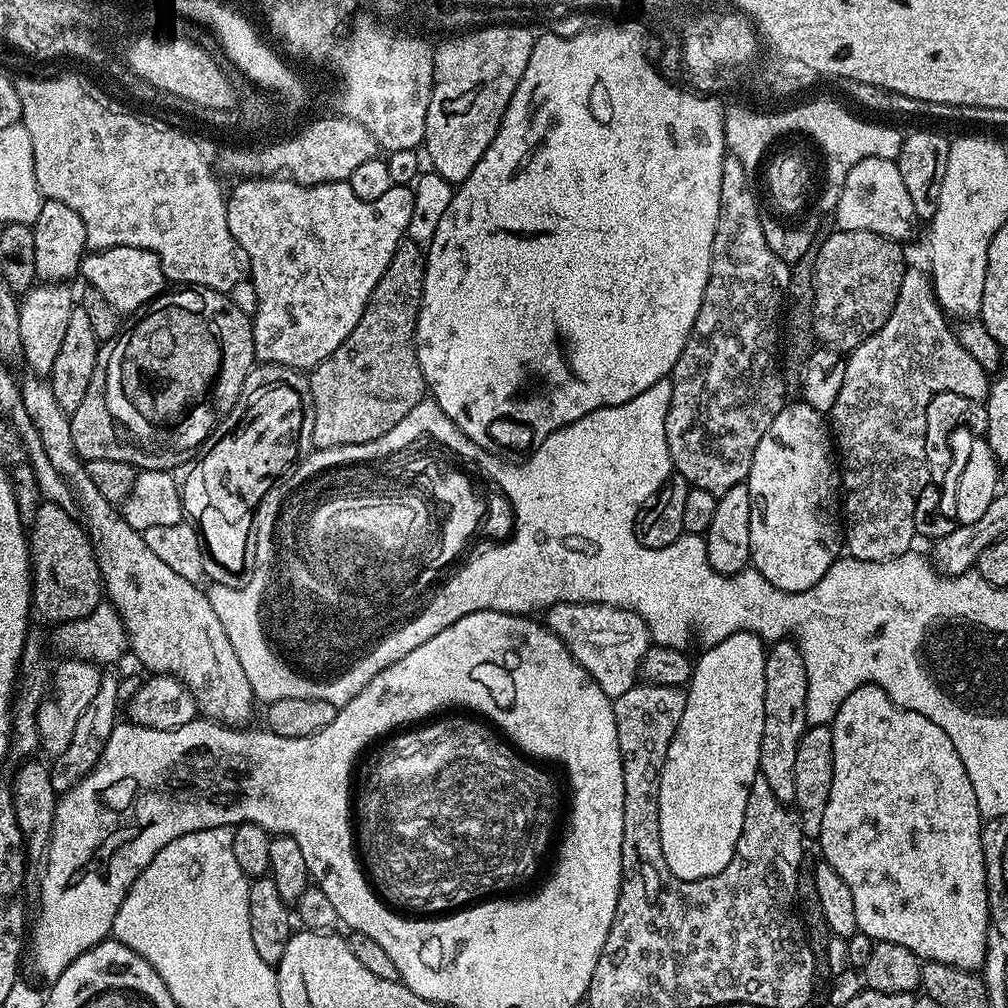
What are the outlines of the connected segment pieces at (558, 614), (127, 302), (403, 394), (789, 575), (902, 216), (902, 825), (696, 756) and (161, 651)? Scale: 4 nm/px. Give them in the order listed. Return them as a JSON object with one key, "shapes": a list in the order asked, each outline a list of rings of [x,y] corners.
{"shapes":[[[[582,602],[551,604],[546,616],[546,627],[568,647],[609,700],[618,699],[638,683],[640,663],[652,644],[652,635],[641,616],[614,606]]],[[[114,246],[92,250],[80,261],[79,275],[88,279],[87,283],[114,306],[121,314],[139,313],[149,302],[165,291],[166,281],[160,260],[150,250],[134,246]]],[[[401,240],[398,250],[394,250],[390,266],[386,266],[386,274],[382,274],[378,286],[374,286],[366,310],[362,310],[362,318],[358,318],[358,326],[350,330],[350,338],[346,338],[346,342],[342,342],[330,358],[311,369],[306,383],[312,391],[310,432],[312,428],[313,449],[374,442],[374,438],[382,438],[386,430],[398,426],[398,422],[402,422],[402,418],[406,418],[406,414],[410,414],[410,410],[425,399],[426,385],[416,353],[416,323],[424,293],[425,274],[425,249],[413,240]]],[[[797,402],[797,404],[785,403],[783,410],[778,414],[778,418],[774,418],[774,422],[770,422],[770,430],[766,430],[766,434],[762,434],[762,438],[758,442],[758,450],[754,450],[754,462],[750,466],[750,474],[746,483],[750,494],[751,567],[760,572],[762,578],[766,578],[766,582],[770,582],[778,590],[786,590],[787,592],[810,590],[810,586],[818,583],[822,574],[826,574],[826,570],[830,570],[833,562],[841,559],[842,556],[842,476],[838,471],[837,461],[834,459],[834,440],[830,435],[829,425],[821,412],[814,410],[803,402]]],[[[875,156],[858,162],[846,174],[846,182],[840,191],[838,206],[834,213],[835,227],[841,232],[846,230],[866,230],[882,234],[897,242],[905,242],[912,236],[918,225],[914,202],[902,183],[902,174],[895,160],[883,160]]],[[[863,684],[842,702],[838,714],[831,725],[834,738],[832,765],[834,774],[830,782],[830,802],[826,802],[826,814],[822,814],[822,830],[818,837],[823,863],[834,866],[834,870],[850,886],[854,894],[854,914],[858,917],[858,929],[864,932],[873,942],[894,942],[906,946],[906,950],[920,957],[921,961],[942,962],[967,972],[983,969],[986,958],[986,942],[990,931],[990,913],[988,911],[988,875],[984,865],[984,824],[978,810],[978,798],[974,798],[974,786],[970,783],[970,774],[954,750],[946,730],[934,726],[930,718],[914,714],[914,710],[899,708],[894,701],[877,684]]],[[[752,632],[730,634],[730,638],[722,638],[722,642],[705,647],[704,653],[695,657],[692,666],[692,683],[686,688],[686,710],[682,710],[682,722],[678,722],[678,730],[670,742],[670,750],[666,750],[664,765],[660,771],[660,793],[658,794],[658,830],[662,842],[662,854],[666,858],[666,866],[679,880],[701,880],[714,874],[722,874],[726,866],[730,866],[730,858],[734,858],[734,850],[738,846],[738,834],[742,834],[742,822],[746,814],[748,787],[758,778],[760,770],[760,743],[762,730],[766,726],[766,644]]],[[[28,374],[25,380],[19,381],[20,393],[22,394],[22,402],[26,406],[26,410],[30,410],[30,422],[34,422],[34,426],[38,429],[38,438],[42,438],[42,447],[46,450],[46,455],[50,458],[50,463],[54,465],[54,470],[58,470],[58,474],[62,474],[62,478],[70,486],[70,490],[76,495],[76,503],[78,505],[79,515],[82,517],[82,523],[87,531],[88,536],[92,540],[92,548],[96,552],[96,561],[100,567],[100,578],[104,581],[104,591],[107,599],[110,601],[113,608],[116,609],[117,614],[122,618],[125,630],[128,631],[128,647],[131,655],[136,655],[140,659],[140,664],[144,668],[149,668],[147,671],[152,674],[159,674],[161,676],[176,675],[184,685],[190,690],[190,694],[196,699],[197,709],[207,719],[214,720],[218,724],[226,724],[229,726],[244,726],[249,723],[248,720],[252,716],[252,704],[254,705],[254,697],[252,694],[252,687],[250,686],[250,678],[246,678],[246,670],[242,670],[242,662],[240,661],[240,653],[236,647],[230,642],[230,638],[224,629],[224,623],[218,618],[218,614],[214,614],[214,606],[210,606],[210,598],[207,591],[201,587],[199,583],[182,578],[182,574],[178,574],[174,570],[170,570],[170,566],[166,566],[166,562],[160,561],[157,556],[150,551],[150,546],[146,546],[143,535],[134,531],[126,522],[123,511],[117,505],[111,504],[108,499],[94,487],[94,481],[90,479],[90,474],[86,467],[85,461],[80,459],[80,455],[74,450],[74,434],[70,430],[71,415],[62,410],[62,406],[58,406],[58,401],[54,399],[54,390],[51,383],[47,379],[41,378],[35,374]]]]}

